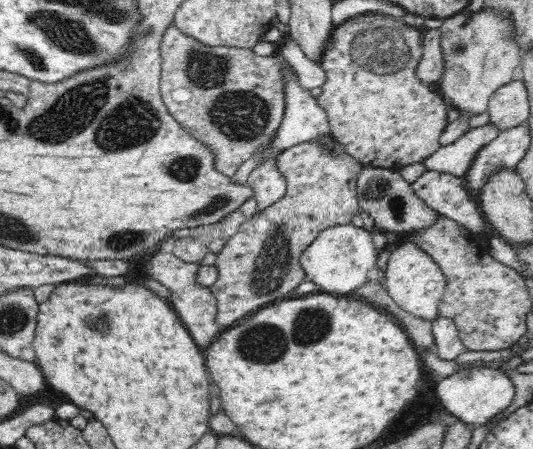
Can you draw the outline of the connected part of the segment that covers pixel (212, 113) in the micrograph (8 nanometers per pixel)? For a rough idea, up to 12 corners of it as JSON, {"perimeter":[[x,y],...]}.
{"perimeter":[[163,37],[168,112],[233,177],[272,138],[284,57]]}

